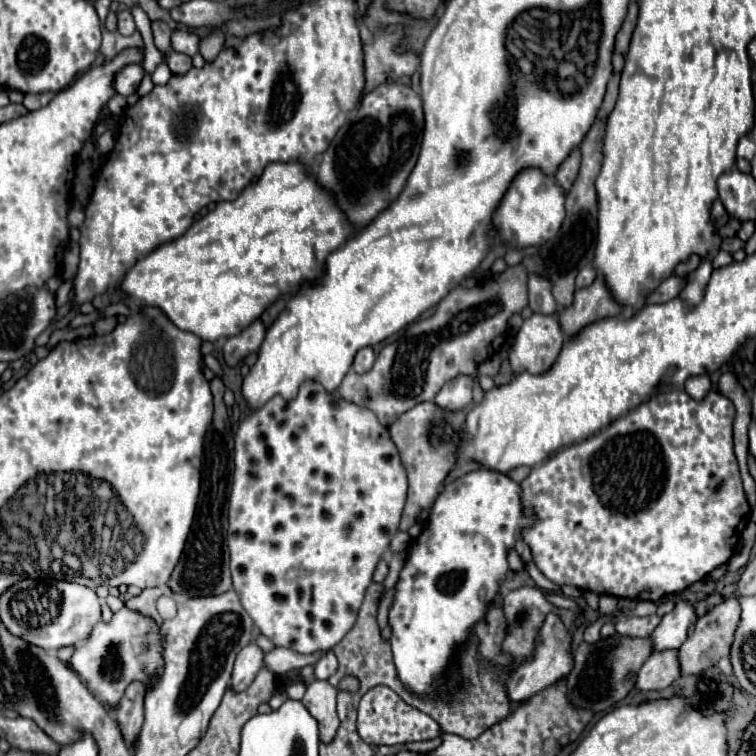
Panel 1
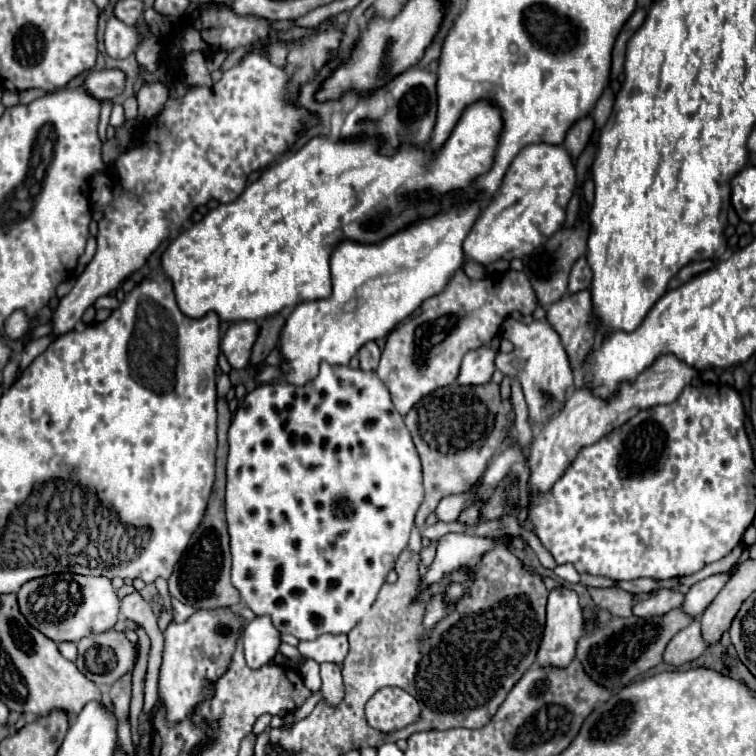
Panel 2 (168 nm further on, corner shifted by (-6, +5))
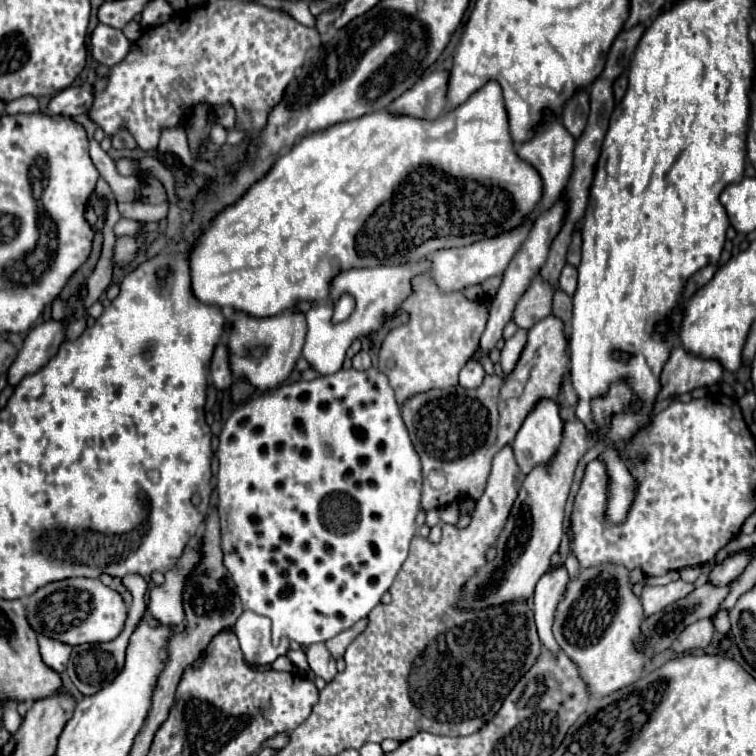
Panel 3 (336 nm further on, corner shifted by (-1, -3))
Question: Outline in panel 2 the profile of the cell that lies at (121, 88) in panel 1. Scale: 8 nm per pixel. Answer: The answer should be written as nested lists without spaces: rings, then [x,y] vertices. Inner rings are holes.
[[[118,68],[114,70],[100,70],[100,72],[92,72],[84,86],[90,90],[92,96],[96,96],[98,100],[108,100],[108,98],[116,98],[124,92],[126,86],[126,74]]]

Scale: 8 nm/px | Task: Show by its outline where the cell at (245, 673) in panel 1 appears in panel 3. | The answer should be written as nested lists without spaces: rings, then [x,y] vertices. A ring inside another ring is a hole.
[[[245,610],[233,626],[243,656],[251,666],[271,664],[277,656],[289,652],[289,638],[281,638],[279,646],[271,644],[271,620]]]

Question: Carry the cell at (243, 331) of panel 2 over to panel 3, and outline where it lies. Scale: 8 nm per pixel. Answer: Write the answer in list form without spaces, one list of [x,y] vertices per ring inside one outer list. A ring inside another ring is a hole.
[[[223,342],[213,352],[209,378],[211,378],[211,384],[215,386],[215,390],[227,390],[233,384],[229,362],[227,362],[227,348],[225,348]]]

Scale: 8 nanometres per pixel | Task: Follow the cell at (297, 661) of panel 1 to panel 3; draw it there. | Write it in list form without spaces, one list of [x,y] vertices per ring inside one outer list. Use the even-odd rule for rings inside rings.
[[[361,618],[355,626],[351,626],[351,628],[347,628],[345,632],[341,632],[341,634],[337,634],[335,638],[331,638],[331,640],[327,640],[327,648],[331,650],[331,654],[335,656],[335,658],[341,658],[343,654],[345,654],[345,648],[363,632],[367,628],[367,618]]]

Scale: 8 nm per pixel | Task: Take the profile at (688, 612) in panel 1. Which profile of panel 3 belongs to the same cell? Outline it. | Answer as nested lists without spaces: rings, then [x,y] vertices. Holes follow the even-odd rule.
[[[741,550],[741,552],[727,556],[721,564],[717,564],[713,568],[713,572],[709,574],[709,580],[719,586],[733,582],[745,570],[745,566],[749,564],[751,558],[753,558],[753,550]]]

